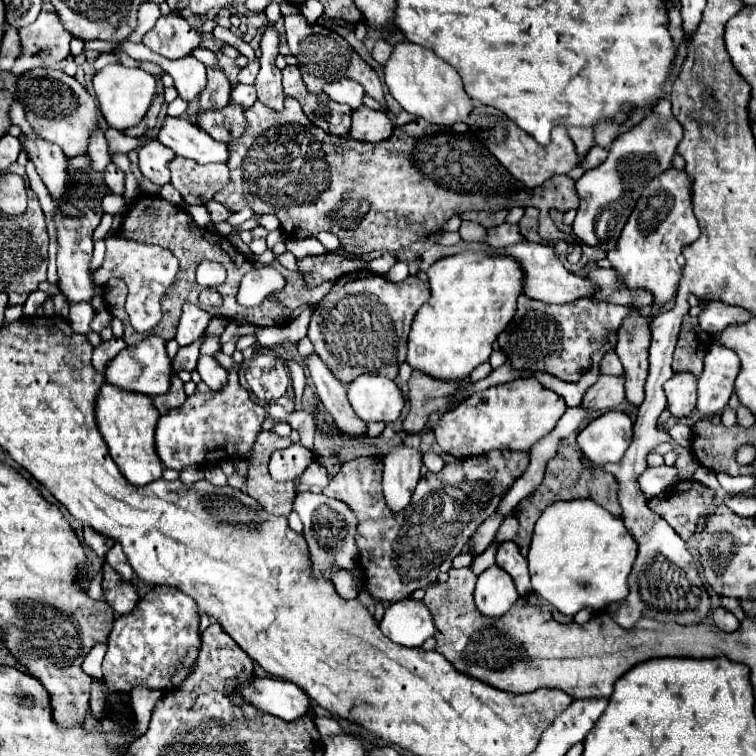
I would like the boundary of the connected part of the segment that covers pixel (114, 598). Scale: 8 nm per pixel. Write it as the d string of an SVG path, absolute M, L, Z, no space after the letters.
M103 565L105 571L105 579L103 579L103 597L105 601L109 601L109 605L113 605L117 615L125 615L129 613L137 601L137 587L133 583L123 581L123 577L111 567L111 565Z

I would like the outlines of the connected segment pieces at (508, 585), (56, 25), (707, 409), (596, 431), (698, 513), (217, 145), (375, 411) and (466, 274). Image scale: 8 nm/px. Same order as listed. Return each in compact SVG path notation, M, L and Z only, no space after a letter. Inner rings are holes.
M497 565L485 569L477 579L475 603L477 609L489 619L497 619L509 611L509 607L519 599L513 579Z
M43 9L31 25L19 29L19 37L21 53L11 69L13 75L25 73L33 67L55 67L69 57L69 41L73 39L51 9Z
M713 343L707 357L705 369L699 377L699 401L697 411L701 415L717 415L725 409L733 389L735 377L741 371L739 357L735 351L721 343Z
M607 411L593 419L577 437L581 451L595 463L617 463L633 437L633 421L623 411Z
M697 481L675 483L665 493L653 497L649 507L661 515L685 541L693 537L703 523L705 513L713 509L715 493Z
M165 117L165 123L159 129L157 139L169 149L173 149L175 155L193 159L201 165L227 163L229 159L229 151L225 143L215 141L199 125L193 125L187 119Z
M361 375L349 385L349 403L363 421L397 421L405 399L395 381L381 375Z
M463 251L449 257L439 259L427 269L431 299L417 311L415 321L409 333L409 353L407 363L433 379L441 381L461 381L467 379L469 373L485 363L493 351L493 341L501 331L507 329L509 321L517 311L517 297L523 293L523 269L515 257L489 253L489 251Z

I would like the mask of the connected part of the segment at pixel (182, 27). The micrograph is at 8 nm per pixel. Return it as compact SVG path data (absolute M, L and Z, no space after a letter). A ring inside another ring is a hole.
M171 13L167 17L159 17L155 27L149 29L143 37L143 45L153 53L159 53L167 59L179 59L197 49L201 43L201 35L195 33L189 23Z

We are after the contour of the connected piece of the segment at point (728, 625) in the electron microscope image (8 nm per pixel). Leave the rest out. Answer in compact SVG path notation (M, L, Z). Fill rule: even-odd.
M717 607L717 609L713 611L713 619L715 619L715 625L717 625L719 629L727 631L727 633L739 629L739 621L737 621L737 617L735 617L731 611L723 609L723 607Z

